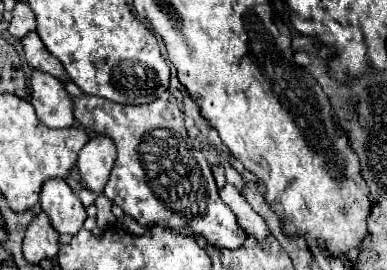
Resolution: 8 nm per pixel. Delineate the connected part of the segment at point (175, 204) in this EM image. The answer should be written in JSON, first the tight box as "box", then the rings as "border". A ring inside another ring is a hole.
{"box":[72,94,248,250],"border":[[[88,94],[72,98],[72,104],[74,104],[72,108],[74,118],[84,128],[88,128],[94,134],[102,132],[104,136],[112,138],[112,142],[116,144],[118,156],[112,168],[112,176],[104,188],[104,194],[112,200],[112,204],[118,204],[126,214],[136,218],[138,224],[142,226],[160,224],[160,226],[174,228],[182,234],[186,234],[186,228],[190,228],[192,234],[204,236],[210,242],[216,242],[228,250],[236,250],[240,248],[240,244],[246,242],[248,232],[238,226],[232,210],[220,200],[210,164],[206,162],[202,152],[194,148],[192,140],[188,138],[182,110],[176,104],[154,100],[144,106],[124,106],[124,104],[116,104],[112,100],[106,100],[100,96],[88,96]]]}

